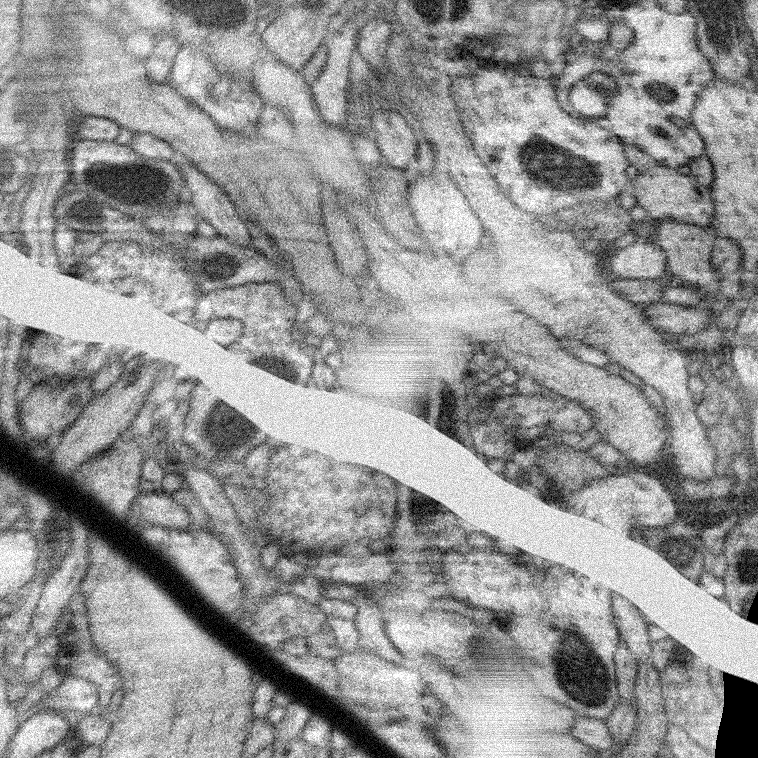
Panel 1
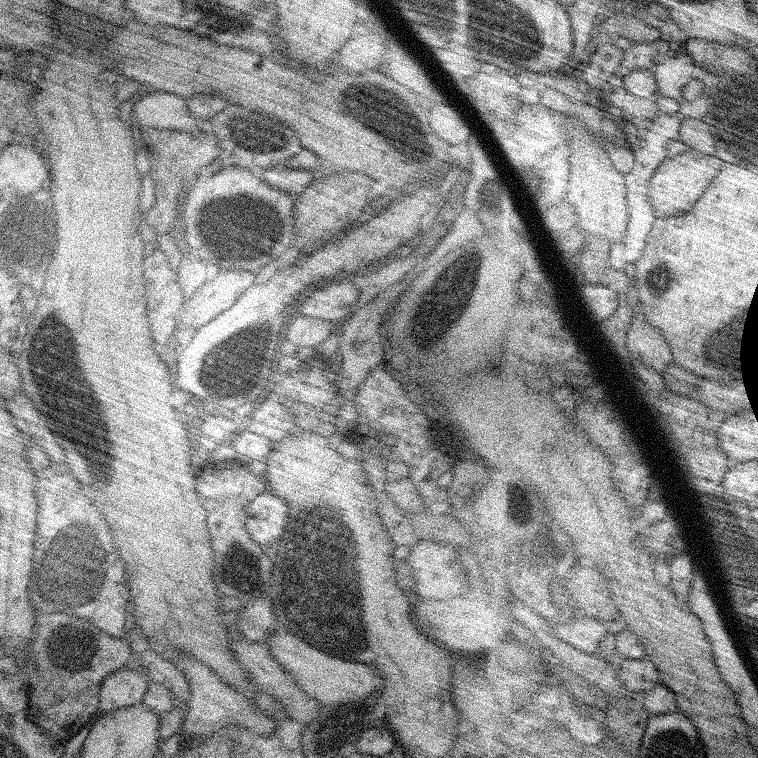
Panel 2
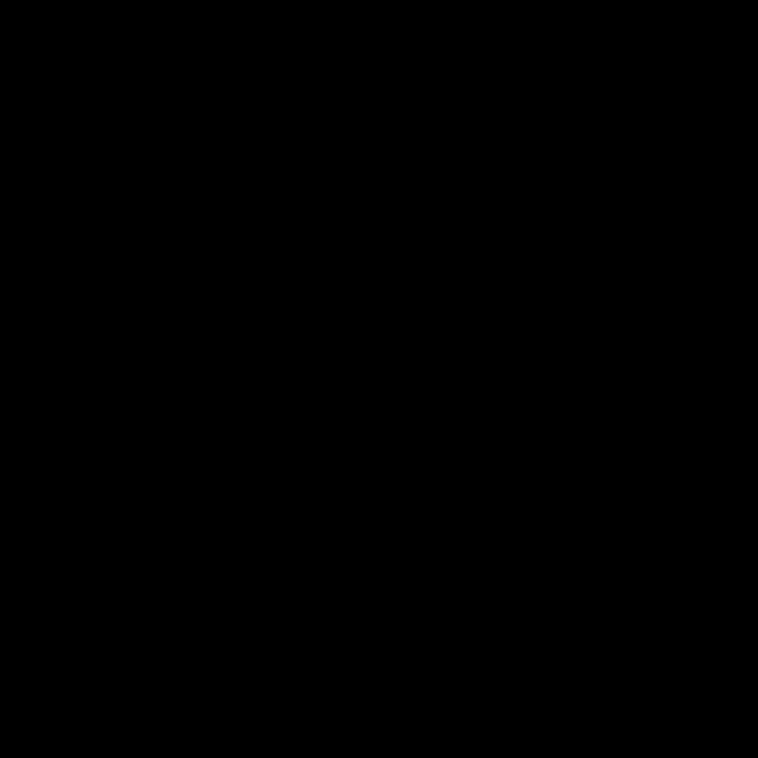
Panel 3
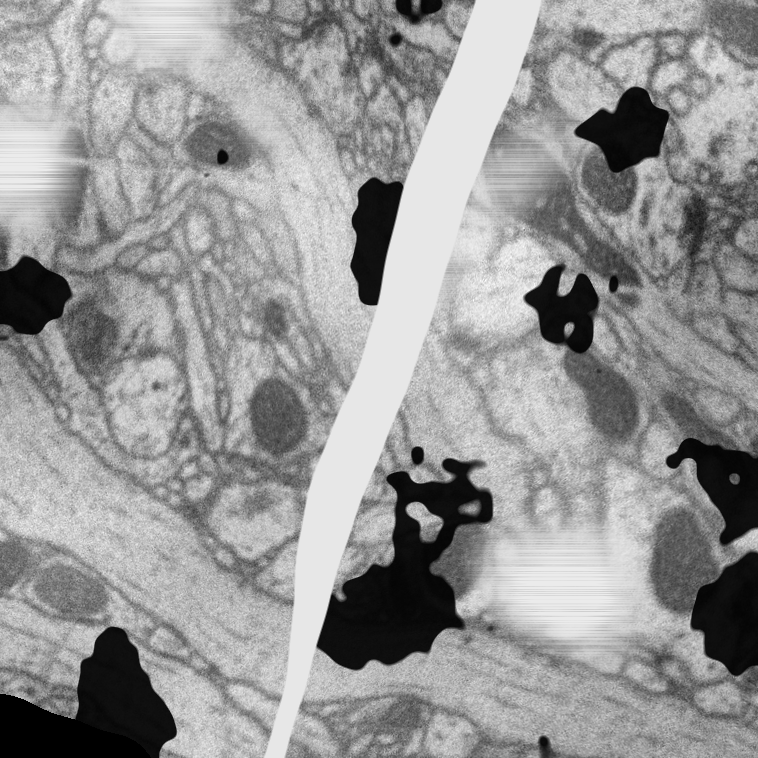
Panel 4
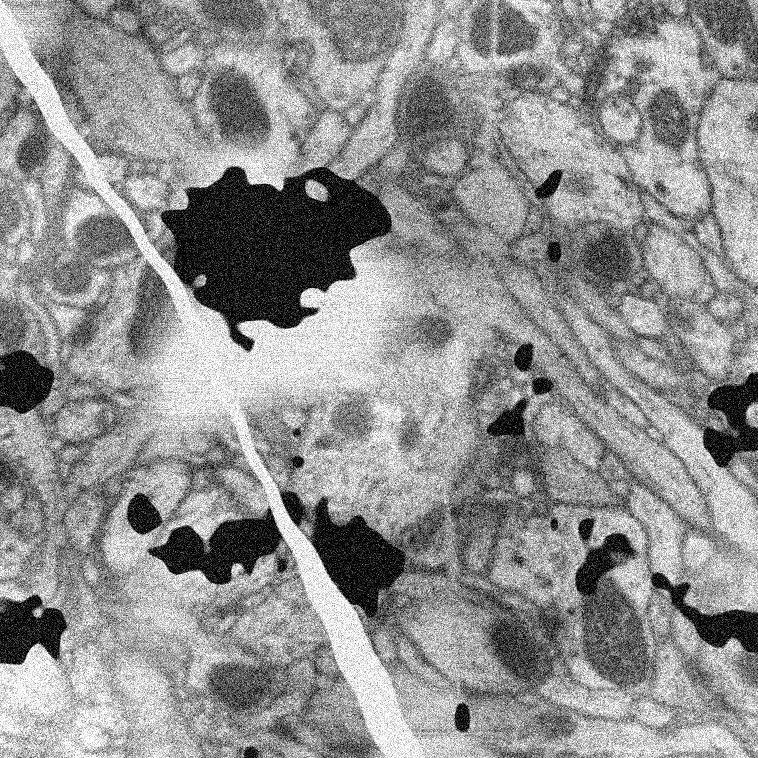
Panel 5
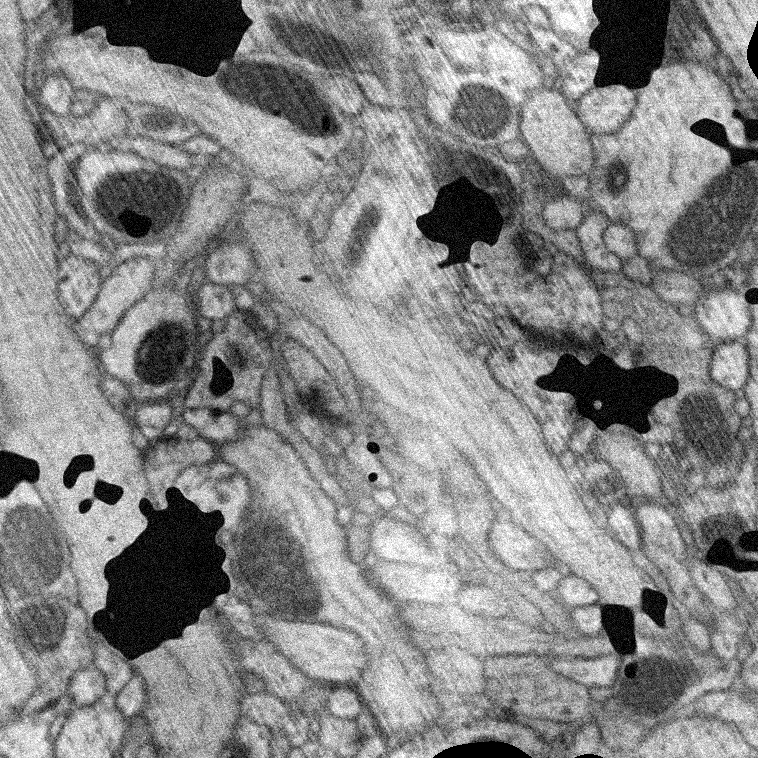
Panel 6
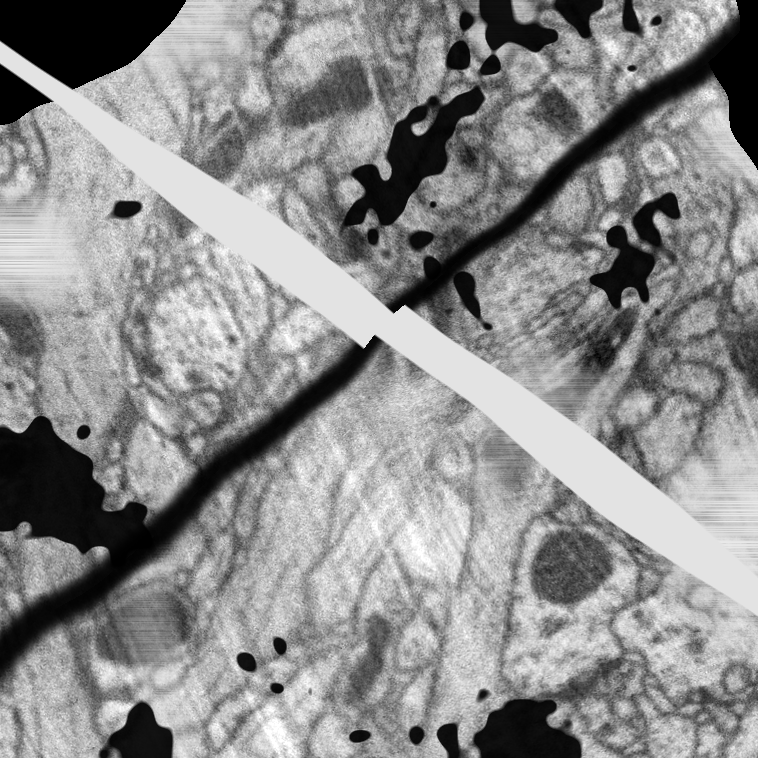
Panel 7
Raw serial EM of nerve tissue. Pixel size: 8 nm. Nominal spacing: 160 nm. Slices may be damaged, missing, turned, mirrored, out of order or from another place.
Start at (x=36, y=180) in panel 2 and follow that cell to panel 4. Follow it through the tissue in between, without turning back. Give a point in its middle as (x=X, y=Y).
(x=449, y=738)

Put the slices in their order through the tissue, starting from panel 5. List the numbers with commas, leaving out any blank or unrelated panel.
5, 1, 7, 4, 6, 2

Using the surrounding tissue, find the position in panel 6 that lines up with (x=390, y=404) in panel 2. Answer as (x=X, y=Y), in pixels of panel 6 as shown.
(x=317, y=369)

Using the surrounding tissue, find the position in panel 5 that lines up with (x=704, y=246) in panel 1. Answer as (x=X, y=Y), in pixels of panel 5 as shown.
(x=697, y=312)

